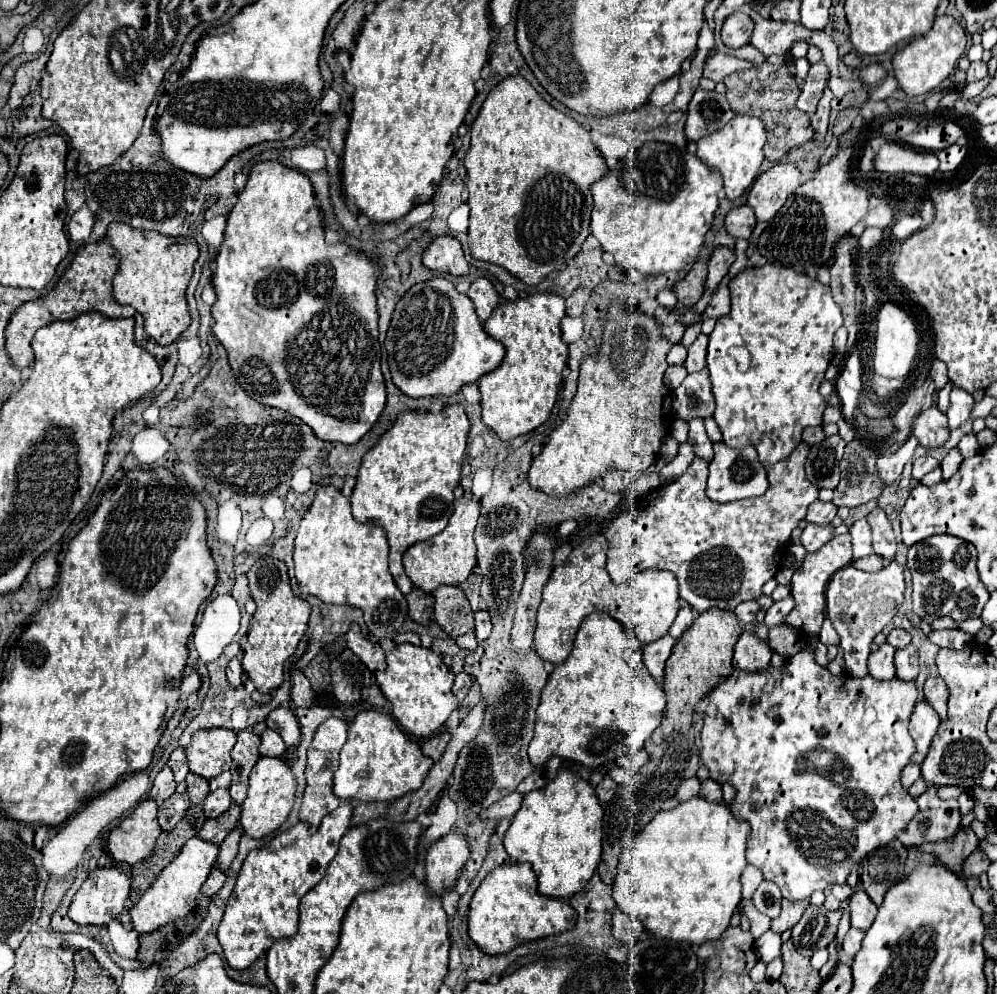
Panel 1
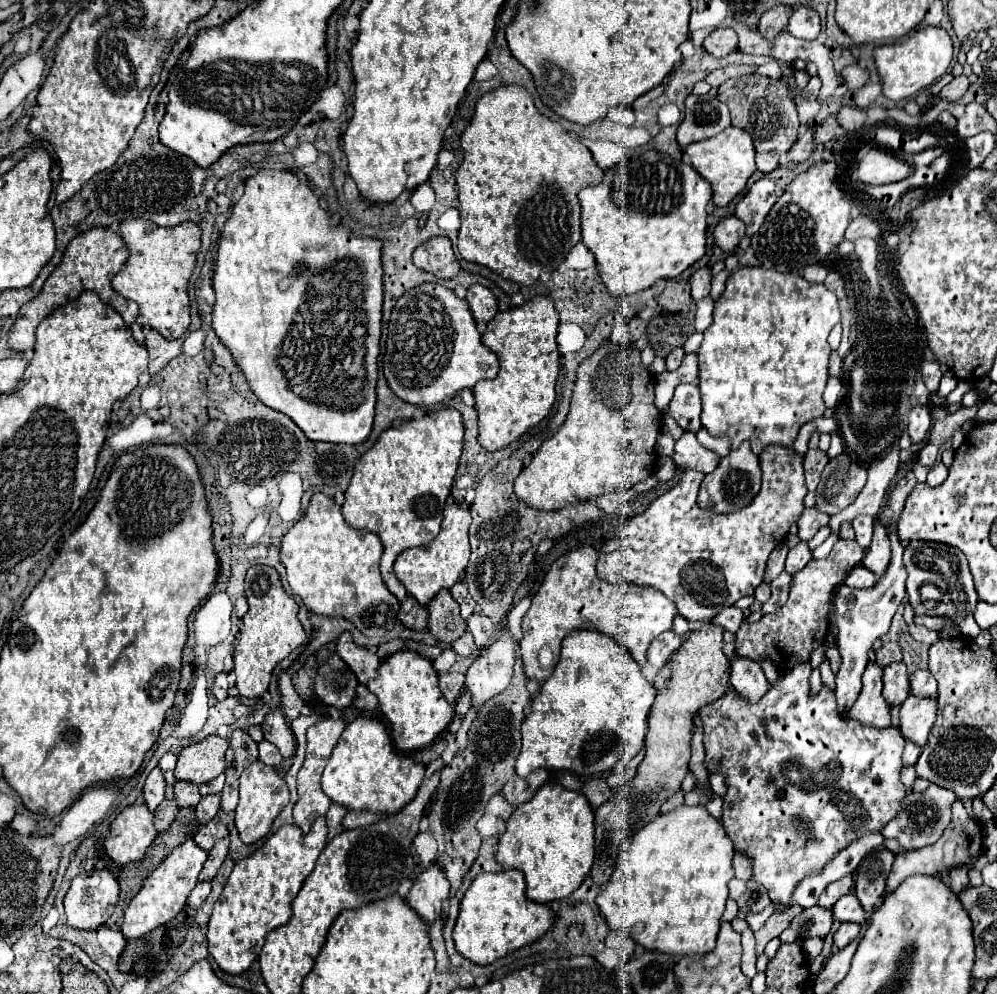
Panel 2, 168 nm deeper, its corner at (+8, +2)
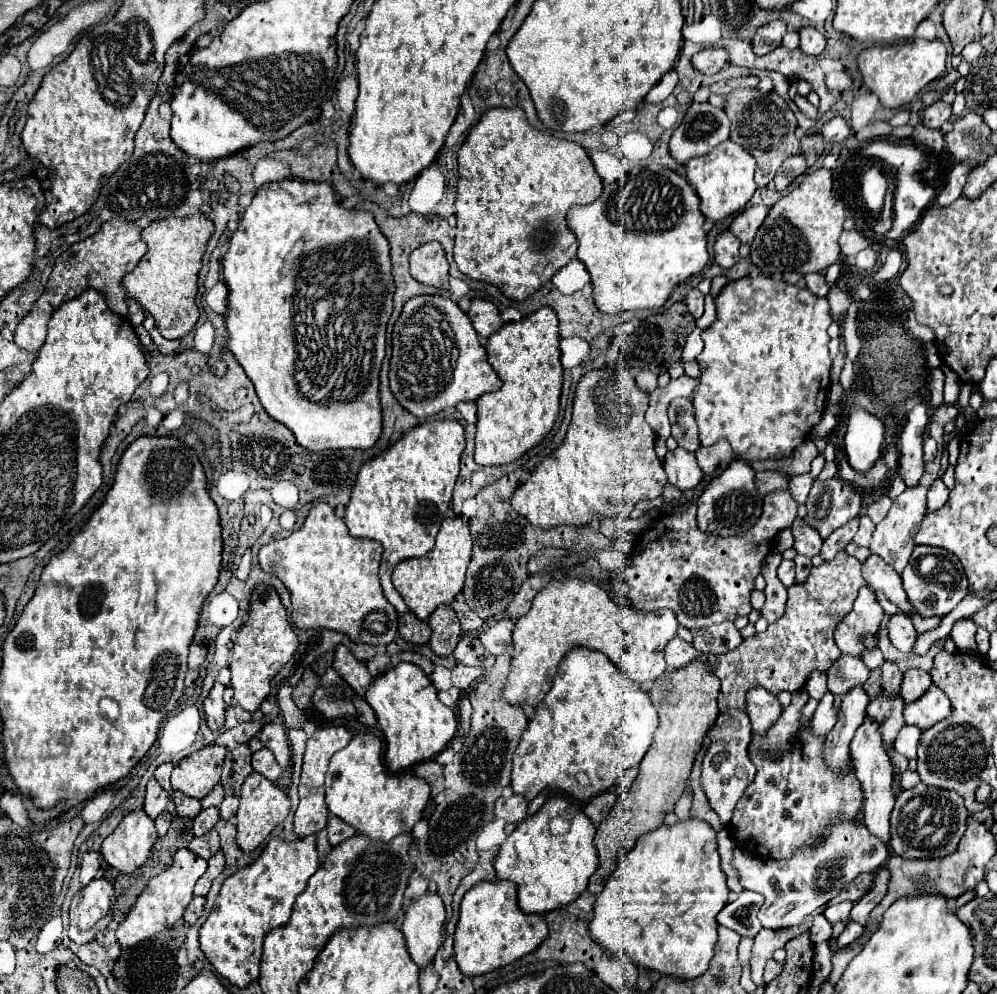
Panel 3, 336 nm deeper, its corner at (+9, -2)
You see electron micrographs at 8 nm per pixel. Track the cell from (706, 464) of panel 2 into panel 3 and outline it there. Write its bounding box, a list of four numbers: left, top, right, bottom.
[663,449,703,491]

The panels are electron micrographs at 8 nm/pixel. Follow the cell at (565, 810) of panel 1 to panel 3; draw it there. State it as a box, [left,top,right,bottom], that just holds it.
[495,797,597,915]

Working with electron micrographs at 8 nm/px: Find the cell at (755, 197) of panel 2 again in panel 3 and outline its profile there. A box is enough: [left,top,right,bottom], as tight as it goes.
[729,205,767,243]

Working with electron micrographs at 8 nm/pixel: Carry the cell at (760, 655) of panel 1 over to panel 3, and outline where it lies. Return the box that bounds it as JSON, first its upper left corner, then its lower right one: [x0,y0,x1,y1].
[747,687,781,735]

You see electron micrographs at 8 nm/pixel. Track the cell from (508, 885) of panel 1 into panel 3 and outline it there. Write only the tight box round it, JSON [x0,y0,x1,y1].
[455,881,547,977]

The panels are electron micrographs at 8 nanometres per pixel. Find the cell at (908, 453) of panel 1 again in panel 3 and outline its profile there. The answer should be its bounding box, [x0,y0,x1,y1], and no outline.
[821,519,859,561]

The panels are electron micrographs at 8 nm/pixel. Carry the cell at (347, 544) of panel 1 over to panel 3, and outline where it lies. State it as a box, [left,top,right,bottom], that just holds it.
[259,503,397,645]

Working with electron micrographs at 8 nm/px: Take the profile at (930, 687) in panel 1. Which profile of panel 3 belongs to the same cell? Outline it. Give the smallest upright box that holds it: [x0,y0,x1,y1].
[901,669,931,703]

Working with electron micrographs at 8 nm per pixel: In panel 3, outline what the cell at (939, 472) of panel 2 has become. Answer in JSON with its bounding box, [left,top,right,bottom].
[927,479,949,511]

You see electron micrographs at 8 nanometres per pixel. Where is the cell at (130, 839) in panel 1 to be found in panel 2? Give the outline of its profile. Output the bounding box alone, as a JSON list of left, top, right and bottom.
[104,803,158,865]

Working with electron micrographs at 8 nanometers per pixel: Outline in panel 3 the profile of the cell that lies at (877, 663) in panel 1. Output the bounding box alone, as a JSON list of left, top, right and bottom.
[851,719,895,847]

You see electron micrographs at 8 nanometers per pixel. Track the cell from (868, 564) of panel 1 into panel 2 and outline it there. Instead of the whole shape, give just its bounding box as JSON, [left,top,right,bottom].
[846,565,876,587]

